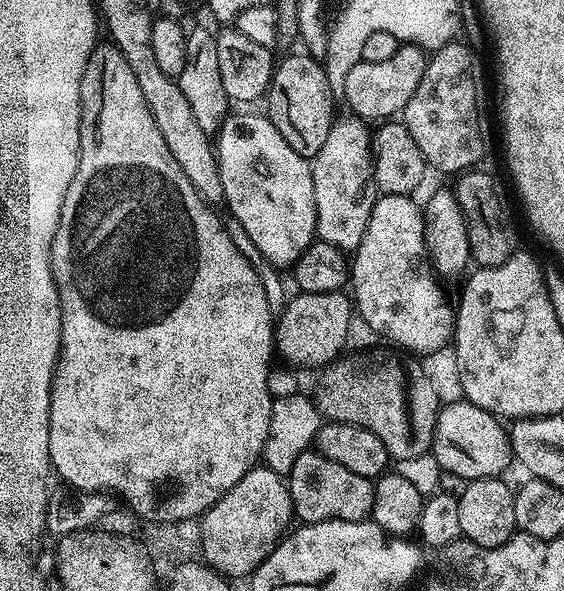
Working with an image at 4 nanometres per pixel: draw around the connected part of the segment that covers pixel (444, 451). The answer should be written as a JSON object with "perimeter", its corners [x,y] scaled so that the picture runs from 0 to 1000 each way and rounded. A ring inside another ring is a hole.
{"perimeter":[[[830,679],[817,682],[796,682],[780,690],[775,697],[775,717],[768,734],[768,755],[764,768],[773,773],[782,788],[784,799],[812,804],[817,814],[833,810],[878,810],[894,805],[895,795],[906,783],[904,731],[892,721],[890,711],[874,702],[869,695],[849,692],[849,685]]]}

